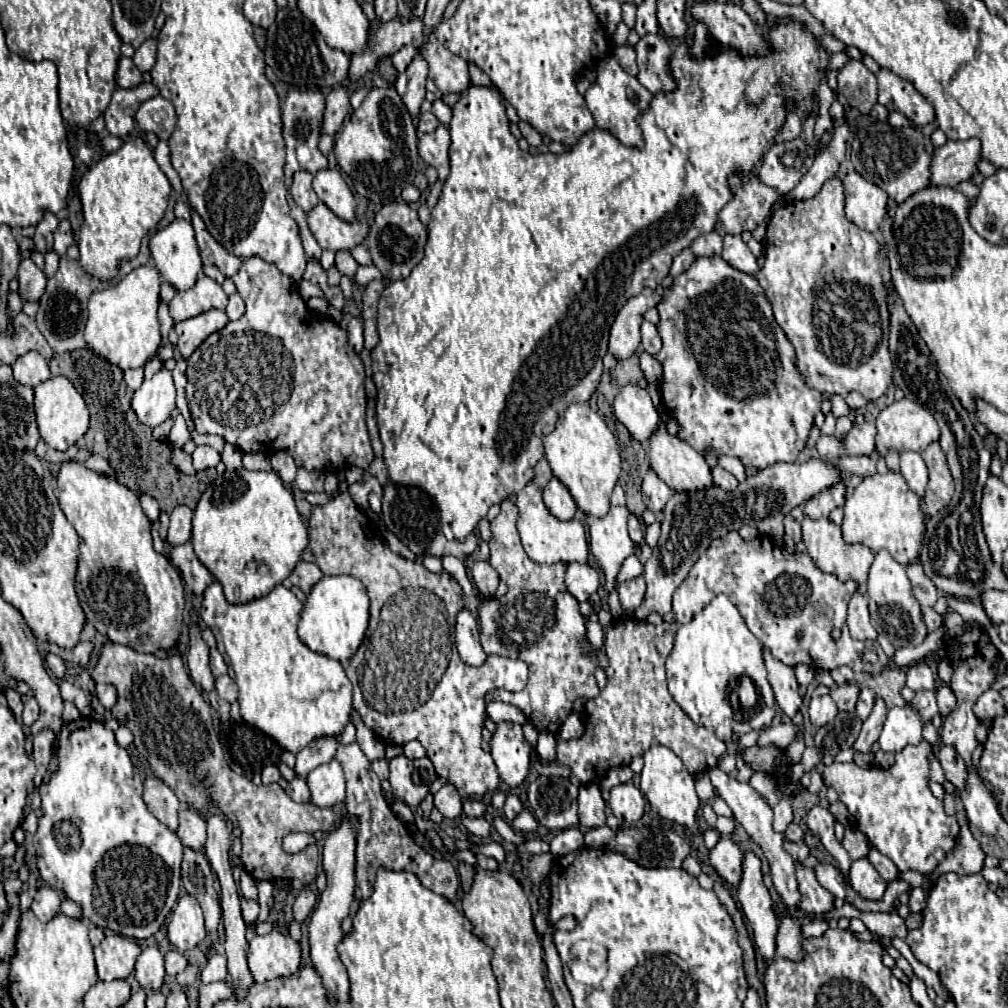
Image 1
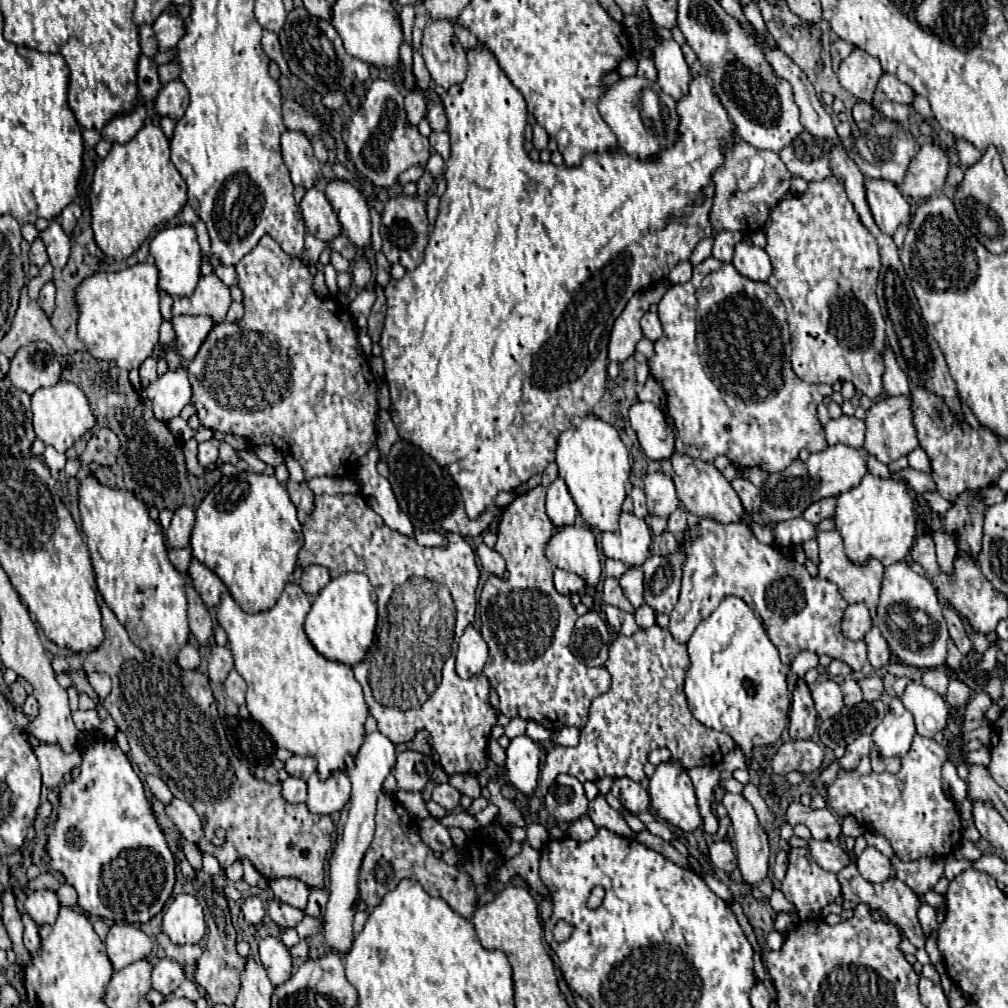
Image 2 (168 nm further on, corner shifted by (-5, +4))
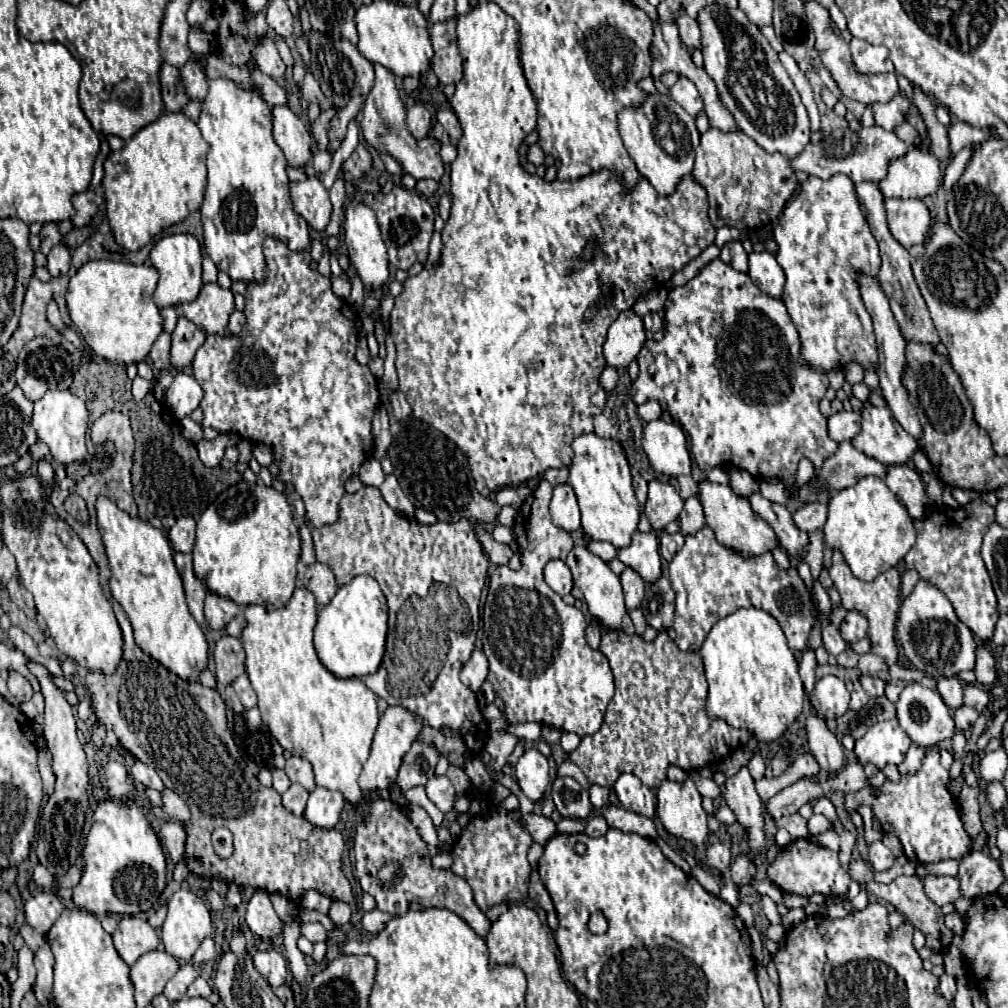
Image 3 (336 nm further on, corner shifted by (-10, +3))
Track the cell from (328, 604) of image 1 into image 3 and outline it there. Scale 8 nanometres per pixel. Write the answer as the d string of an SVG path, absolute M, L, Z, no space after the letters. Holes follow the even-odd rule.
M358 575L350 583L342 585L332 601L318 611L318 623L314 627L314 647L328 671L338 677L366 677L382 663L388 613L386 597L380 591L376 579Z

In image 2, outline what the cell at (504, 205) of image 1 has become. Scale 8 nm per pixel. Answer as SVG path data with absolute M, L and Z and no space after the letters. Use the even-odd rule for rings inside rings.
M479 42L475 46L475 50L467 50L467 78L461 82L461 84L455 84L447 90L447 94L443 96L443 106L445 106L445 112L447 112L447 120L449 120L449 136L451 136L451 156L449 160L445 162L447 168L445 168L445 180L447 180L447 192L443 194L441 198L441 206L439 206L439 214L437 214L437 220L435 220L435 228L429 236L429 242L427 242L427 250L423 252L423 262L413 270L413 272L407 272L401 280L391 280L387 286L385 286L385 298L387 298L387 316L385 316L385 326L383 326L383 334L381 334L381 348L383 348L383 362L385 362L385 378L387 378L387 384L389 384L389 392L391 392L391 408L393 408L393 422L399 430L399 436L403 440L409 440L411 444L419 446L423 452L427 452L437 464L441 464L443 468L449 470L449 474L453 476L453 480L457 482L459 490L461 490L461 496L465 500L465 510L469 514L469 518L477 518L483 510L487 510L495 496L503 490L515 490L517 486L521 486L523 482L527 482L531 476L535 474L543 474L545 466L551 464L555 460L555 446L557 446L557 438L563 430L567 430L570 426L570 420L573 416L581 416L585 418L587 414L593 414L593 408L595 404L601 400L603 392L605 392L605 380L607 380L607 344L609 344L609 334L611 334L611 328L613 328L613 322L615 318L623 312L625 304L631 300L633 294L645 290L647 286L651 286L653 282L659 282L663 278L667 278L667 274L671 272L671 268L675 268L679 262L683 260L689 260L693 248L699 244L699 240L703 238L709 238L711 236L711 224L709 224L709 210L713 206L713 180L711 180L711 174L723 164L723 146L725 146L725 138L729 136L735 136L733 132L733 124L729 122L729 116L723 108L723 104L719 102L719 98L713 94L711 90L711 82L707 78L707 74L703 72L699 78L693 78L691 80L691 86L689 86L689 94L677 102L677 110L679 110L679 116L681 116L681 124L679 124L679 132L681 132L681 138L679 142L675 142L673 148L669 150L663 150L659 156L651 158L651 160L637 160L637 158L631 158L627 156L625 152L615 152L615 154L587 154L583 164L581 166L575 166L575 168L567 168L567 166L553 166L551 162L549 164L543 164L543 162L533 162L529 158L529 154L525 152L523 148L523 132L525 132L525 124L527 124L527 104L525 104L525 98L523 94L511 84L511 80L507 78L507 74L499 68L499 62L497 58L491 54L491 50Z

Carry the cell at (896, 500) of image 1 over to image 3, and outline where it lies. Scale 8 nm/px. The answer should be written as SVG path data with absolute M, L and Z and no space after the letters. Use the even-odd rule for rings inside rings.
M864 477L854 487L838 491L828 503L828 521L824 525L824 543L840 549L852 573L862 581L896 567L916 543L916 529L908 509L878 477Z

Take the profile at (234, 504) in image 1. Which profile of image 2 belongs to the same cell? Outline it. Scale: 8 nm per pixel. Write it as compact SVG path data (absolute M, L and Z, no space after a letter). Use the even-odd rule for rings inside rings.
M239 472L235 476L223 476L211 492L203 498L199 508L195 510L195 526L191 532L191 552L201 564L213 570L219 580L229 588L235 602L249 614L257 614L269 610L279 600L283 586L289 582L297 552L303 546L303 532L297 520L297 512L285 486L277 482L275 476L253 474L253 472Z

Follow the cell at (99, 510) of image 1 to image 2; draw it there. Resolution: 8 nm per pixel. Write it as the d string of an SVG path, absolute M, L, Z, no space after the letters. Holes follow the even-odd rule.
M91 476L79 484L77 500L83 532L87 536L87 546L97 576L95 580L97 590L101 592L105 604L115 612L119 622L125 624L127 634L135 646L139 646L143 652L163 658L165 662L175 662L179 650L189 642L189 624L187 624L185 582L183 576L175 570L175 566L167 558L163 528L149 518L145 504L137 500L131 492L103 486Z

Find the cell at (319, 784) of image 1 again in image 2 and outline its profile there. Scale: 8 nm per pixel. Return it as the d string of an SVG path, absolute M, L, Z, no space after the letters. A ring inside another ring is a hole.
M317 772L307 780L307 808L313 814L339 812L349 800L351 784L345 772L335 772L329 780L319 780Z

